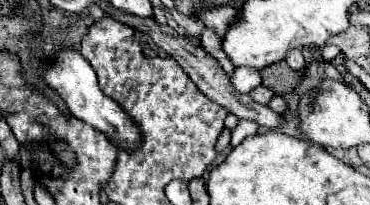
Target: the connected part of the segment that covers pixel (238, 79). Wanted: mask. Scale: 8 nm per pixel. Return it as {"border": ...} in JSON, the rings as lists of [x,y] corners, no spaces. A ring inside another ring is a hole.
{"border":[[[237,67],[233,75],[229,77],[231,85],[237,93],[249,93],[261,83],[261,75],[257,69],[247,69],[247,67]]]}

